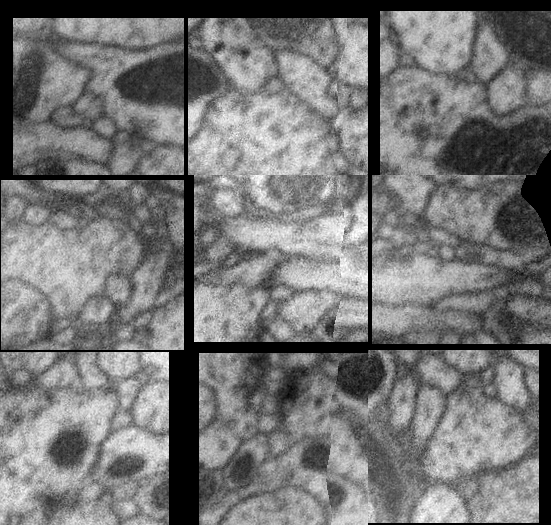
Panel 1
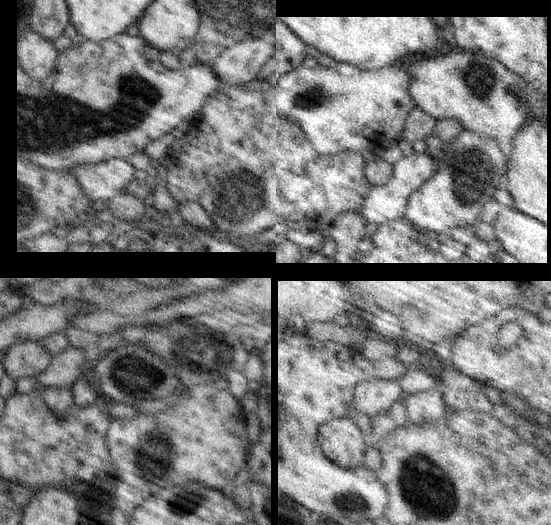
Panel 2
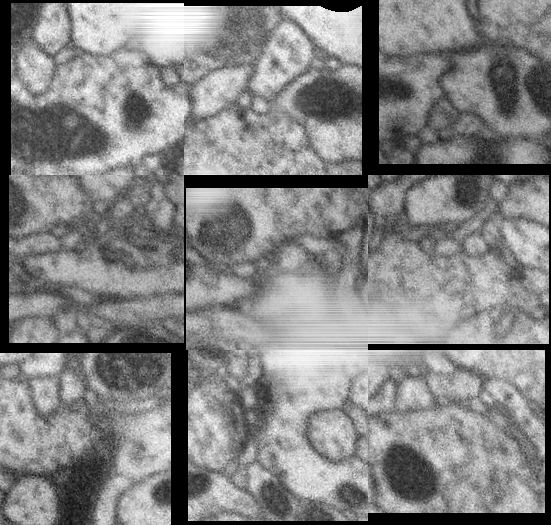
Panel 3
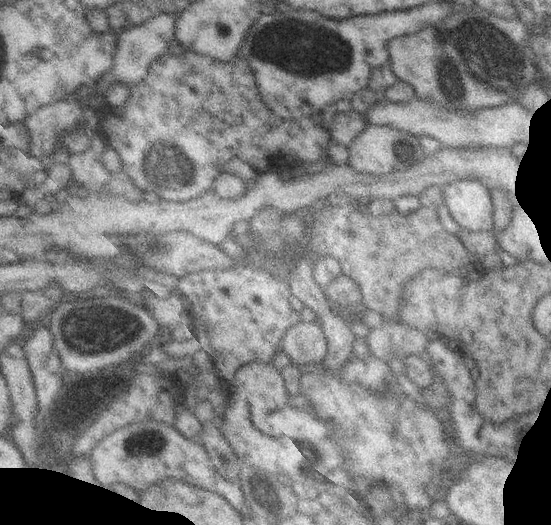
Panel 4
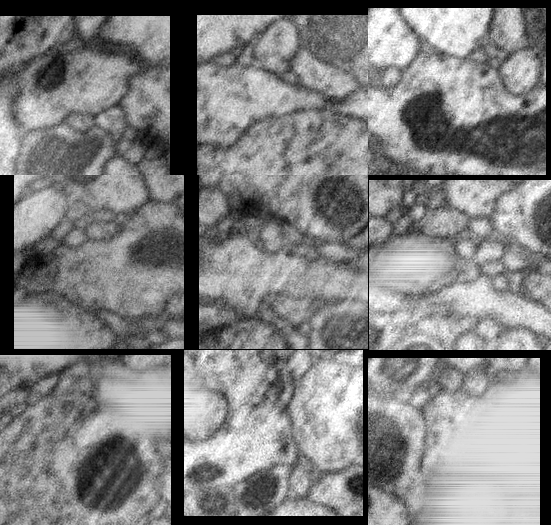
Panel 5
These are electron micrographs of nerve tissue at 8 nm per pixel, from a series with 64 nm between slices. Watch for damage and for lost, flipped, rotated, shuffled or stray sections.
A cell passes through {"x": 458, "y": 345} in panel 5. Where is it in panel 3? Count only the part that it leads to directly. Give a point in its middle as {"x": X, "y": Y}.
{"x": 51, "y": 360}

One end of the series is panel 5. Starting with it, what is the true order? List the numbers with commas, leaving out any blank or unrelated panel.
5, 2, 3, 1, 4

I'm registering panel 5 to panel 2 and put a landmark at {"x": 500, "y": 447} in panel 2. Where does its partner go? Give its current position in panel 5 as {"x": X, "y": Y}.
{"x": 39, "y": 433}

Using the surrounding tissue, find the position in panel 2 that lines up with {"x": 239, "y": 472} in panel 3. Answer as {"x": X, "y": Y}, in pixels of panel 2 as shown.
{"x": 239, "y": 484}

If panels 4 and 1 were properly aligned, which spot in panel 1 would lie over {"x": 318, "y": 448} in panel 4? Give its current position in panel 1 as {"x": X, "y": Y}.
{"x": 100, "y": 464}

